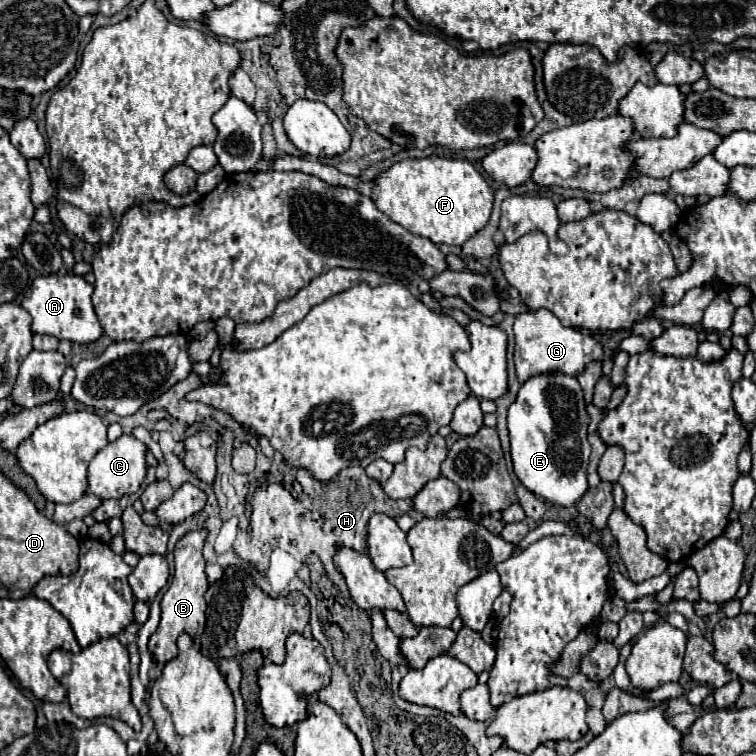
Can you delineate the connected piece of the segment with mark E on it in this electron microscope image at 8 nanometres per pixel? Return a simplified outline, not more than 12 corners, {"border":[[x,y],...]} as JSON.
{"border":[[537,375],[507,415],[513,471],[553,507],[587,493],[577,379]]}

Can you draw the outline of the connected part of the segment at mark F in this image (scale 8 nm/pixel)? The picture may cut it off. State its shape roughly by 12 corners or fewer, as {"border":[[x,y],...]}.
{"border":[[405,159],[371,199],[435,245],[481,231],[493,187],[465,159]]}

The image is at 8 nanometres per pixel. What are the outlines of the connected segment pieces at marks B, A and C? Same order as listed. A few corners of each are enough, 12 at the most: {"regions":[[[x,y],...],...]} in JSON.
{"regions":[[[207,529],[175,545],[175,575],[149,639],[157,663],[205,629]],[[37,277],[23,297],[35,333],[95,343],[93,285]],[[121,435],[89,463],[89,491],[121,499],[139,491],[145,443]]]}

